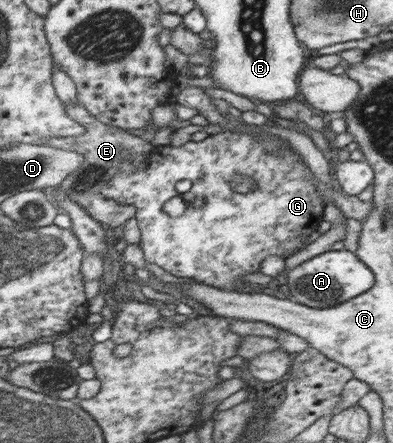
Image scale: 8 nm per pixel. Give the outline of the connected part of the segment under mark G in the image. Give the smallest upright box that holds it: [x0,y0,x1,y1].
[98,130,326,290]

